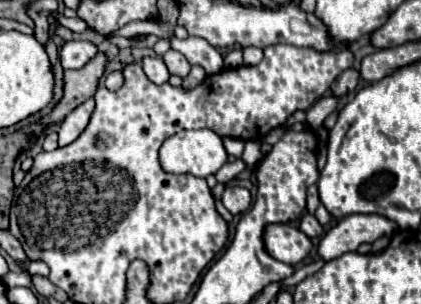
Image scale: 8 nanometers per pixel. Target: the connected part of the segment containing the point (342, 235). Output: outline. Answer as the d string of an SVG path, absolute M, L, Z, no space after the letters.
M351 214L341 218L321 236L317 252L327 262L345 252L355 252L363 242L375 242L379 236L391 236L395 228L397 224L377 214Z

